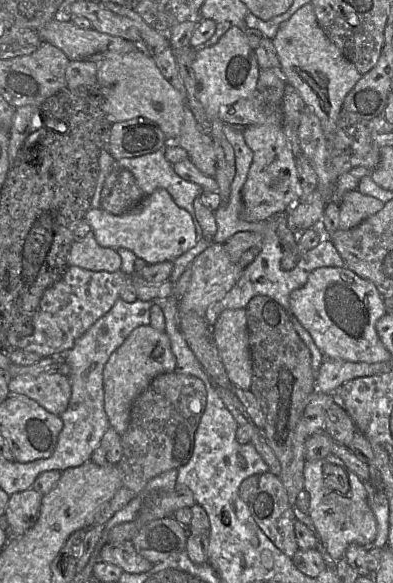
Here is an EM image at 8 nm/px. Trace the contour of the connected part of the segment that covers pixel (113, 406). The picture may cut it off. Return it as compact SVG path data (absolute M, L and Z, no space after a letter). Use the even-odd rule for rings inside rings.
M139 326L131 332L124 343L109 357L103 370L104 409L110 426L122 435L129 424L130 410L133 401L142 393L156 376L174 372L176 357L171 349L171 342L166 332L159 332L151 326Z

